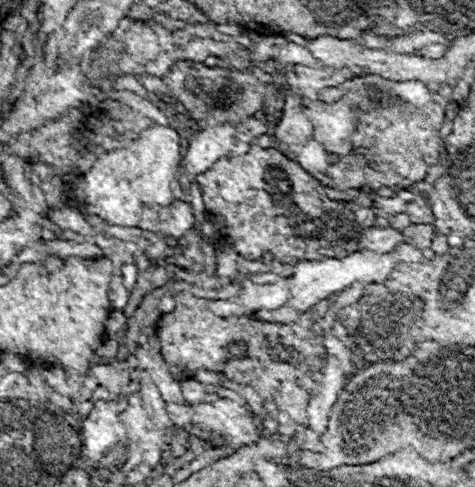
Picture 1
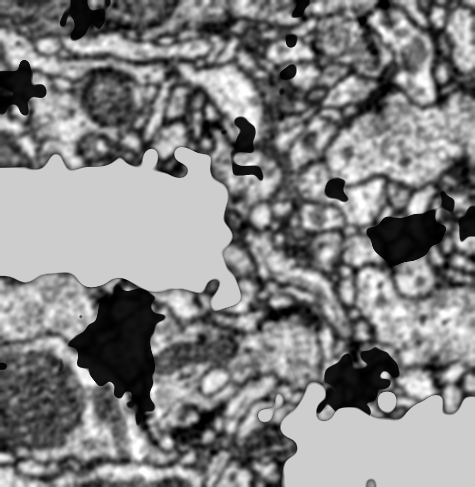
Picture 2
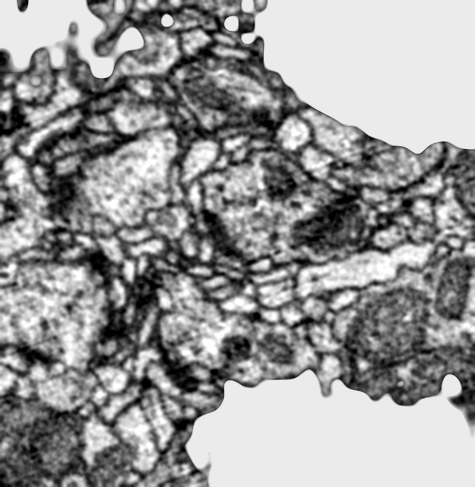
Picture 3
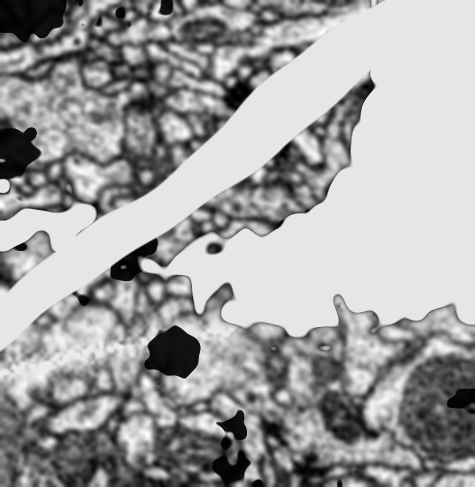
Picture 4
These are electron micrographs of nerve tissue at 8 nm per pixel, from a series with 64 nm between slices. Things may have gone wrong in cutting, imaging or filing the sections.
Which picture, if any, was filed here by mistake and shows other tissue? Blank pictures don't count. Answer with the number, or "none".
none

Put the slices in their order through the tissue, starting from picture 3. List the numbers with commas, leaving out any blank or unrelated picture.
3, 1, 2, 4

